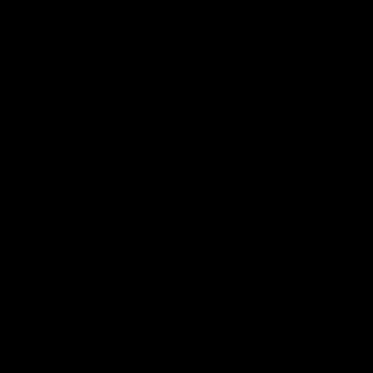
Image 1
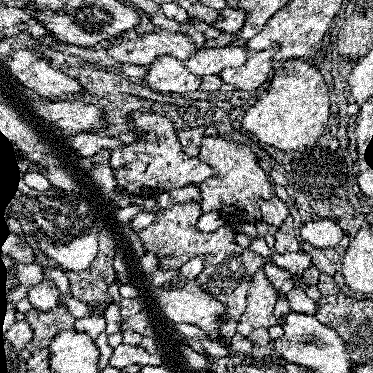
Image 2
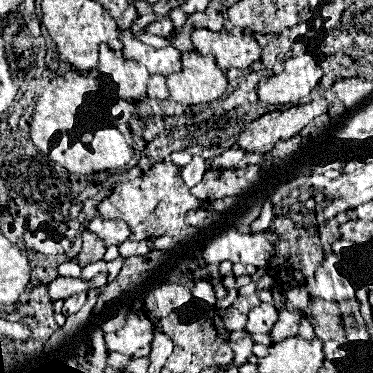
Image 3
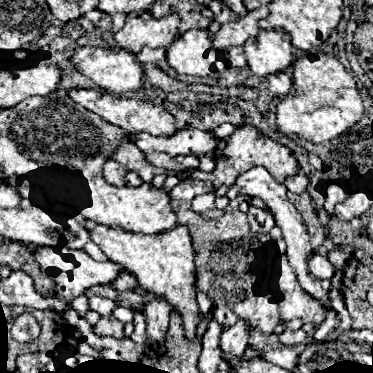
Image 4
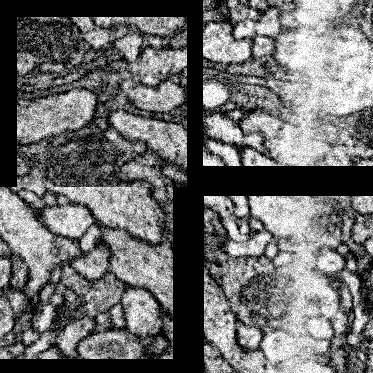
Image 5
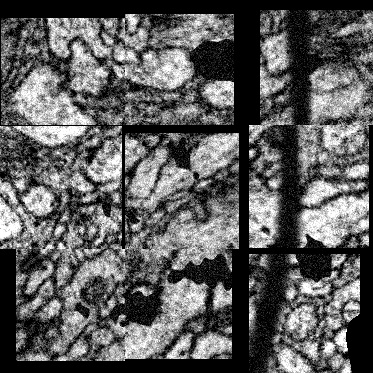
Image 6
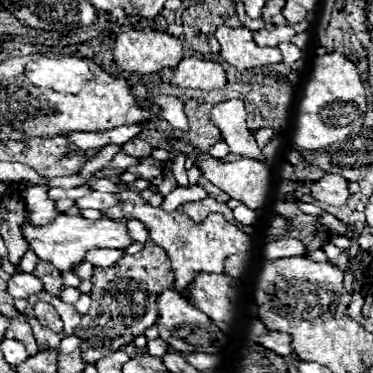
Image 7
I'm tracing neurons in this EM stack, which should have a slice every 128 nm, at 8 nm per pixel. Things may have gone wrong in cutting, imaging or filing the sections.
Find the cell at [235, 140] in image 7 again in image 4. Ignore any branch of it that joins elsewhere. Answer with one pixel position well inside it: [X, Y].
[256, 182]

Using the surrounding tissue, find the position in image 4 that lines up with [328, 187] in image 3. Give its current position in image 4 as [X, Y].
[15, 218]

